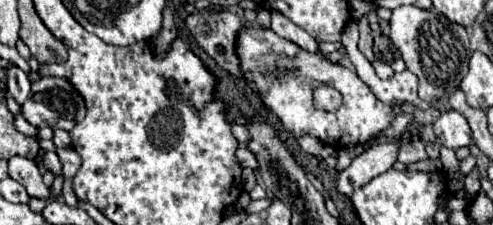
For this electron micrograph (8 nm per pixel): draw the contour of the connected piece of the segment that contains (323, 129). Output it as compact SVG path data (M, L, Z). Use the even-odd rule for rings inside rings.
M240 29L236 35L236 55L240 59L240 71L244 79L256 85L264 105L278 115L282 127L294 139L300 139L308 133L334 149L342 149L344 145L372 139L388 129L396 117L392 107L378 101L370 87L354 71L342 67L340 63L330 63L320 51L304 51L296 43L278 37L272 29ZM316 81L318 85L340 85L344 101L338 111L322 111L312 105L312 89L316 87Z

